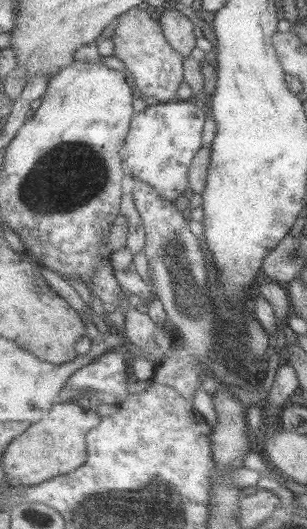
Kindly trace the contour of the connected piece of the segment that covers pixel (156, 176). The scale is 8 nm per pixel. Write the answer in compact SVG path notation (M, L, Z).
M182 99L172 102L160 101L159 104L149 105L144 111L137 113L124 152L125 169L128 175L134 174L137 178L152 184L165 198L184 203L191 194L191 167L197 155L203 150L204 125L210 116L211 112L208 108Z

